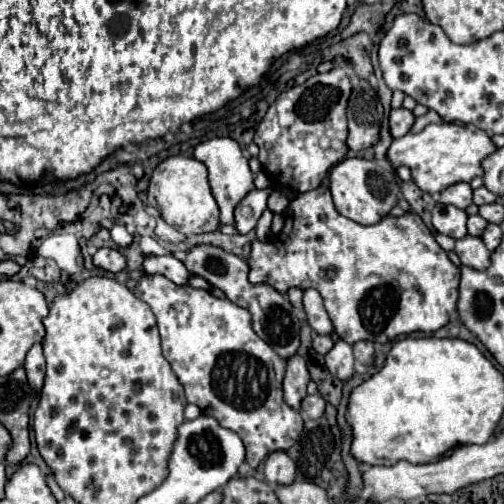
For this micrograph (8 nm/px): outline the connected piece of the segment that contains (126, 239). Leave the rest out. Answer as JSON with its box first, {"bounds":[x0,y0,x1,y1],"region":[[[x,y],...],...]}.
{"bounds":[111,224,131,248],"region":[[[115,224],[115,226],[111,228],[111,238],[113,238],[113,242],[115,242],[117,246],[123,246],[123,248],[127,248],[127,246],[131,244],[131,236],[129,236],[129,232],[125,230],[123,224]]]}

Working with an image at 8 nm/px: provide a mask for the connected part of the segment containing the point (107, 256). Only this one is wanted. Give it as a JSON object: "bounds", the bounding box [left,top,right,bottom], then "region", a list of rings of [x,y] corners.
{"bounds":[93,248,127,272],"region":[[[101,248],[101,250],[97,250],[97,254],[93,256],[93,264],[97,268],[107,270],[107,272],[121,272],[127,266],[125,256],[117,248]]]}

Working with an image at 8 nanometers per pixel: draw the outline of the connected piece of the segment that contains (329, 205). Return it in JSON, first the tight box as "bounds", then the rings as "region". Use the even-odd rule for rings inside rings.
{"bounds":[247,186,459,344],"region":[[[319,186],[315,190],[309,190],[309,192],[303,192],[303,194],[295,196],[289,202],[287,210],[285,210],[285,226],[283,226],[283,230],[277,236],[265,240],[265,242],[253,240],[251,242],[251,252],[249,252],[247,264],[249,264],[249,276],[247,278],[249,278],[251,284],[269,284],[271,288],[279,290],[281,294],[287,294],[287,290],[293,288],[293,286],[297,286],[301,290],[315,288],[323,296],[323,300],[325,300],[325,310],[327,310],[327,314],[329,314],[329,318],[331,318],[331,322],[335,326],[335,332],[339,334],[339,338],[343,338],[349,344],[355,344],[359,340],[369,340],[369,342],[381,342],[381,344],[385,344],[385,342],[395,340],[397,336],[408,335],[413,332],[437,332],[439,328],[443,328],[449,322],[451,312],[455,310],[457,298],[459,298],[459,290],[457,290],[459,288],[459,268],[451,264],[451,260],[447,258],[447,252],[435,242],[433,232],[423,224],[423,220],[415,212],[407,212],[401,218],[385,216],[381,222],[377,222],[373,226],[361,226],[361,224],[357,224],[357,222],[341,216],[335,210],[333,200],[331,200],[331,194],[327,192],[327,186]]]}

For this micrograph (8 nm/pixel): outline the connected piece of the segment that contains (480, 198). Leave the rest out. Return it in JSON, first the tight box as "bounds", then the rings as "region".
{"bounds":[473,186,495,206],"region":[[[481,186],[481,188],[477,188],[477,190],[473,190],[473,202],[477,204],[477,206],[483,206],[483,204],[493,204],[495,202],[495,194],[493,192],[489,192],[485,186]]]}

